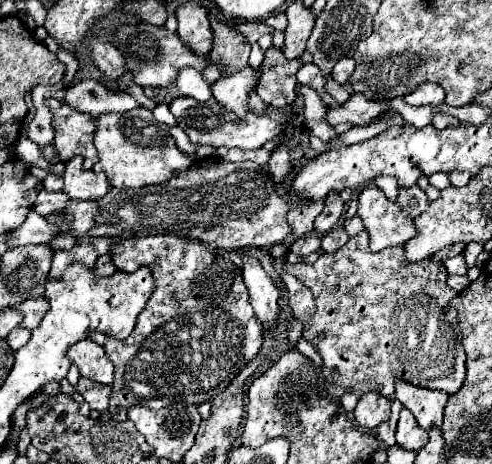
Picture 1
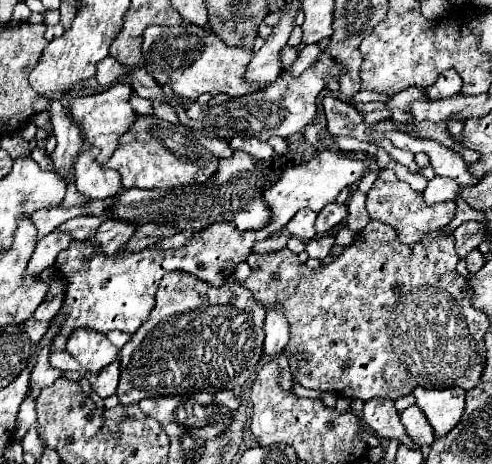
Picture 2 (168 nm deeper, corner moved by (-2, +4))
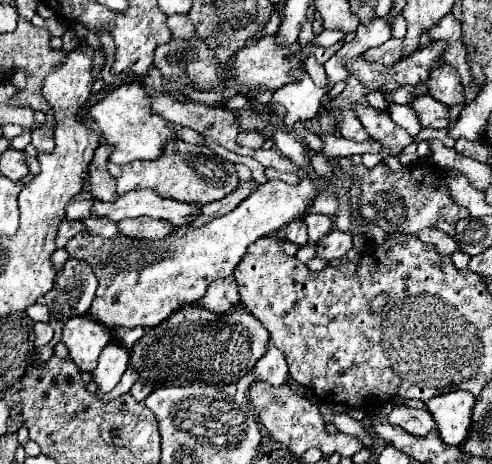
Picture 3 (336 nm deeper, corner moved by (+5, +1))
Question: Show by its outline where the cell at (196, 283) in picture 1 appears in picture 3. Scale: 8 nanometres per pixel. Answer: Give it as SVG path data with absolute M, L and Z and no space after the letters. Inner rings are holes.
M184 306L184 310L178 310L170 318L166 318L162 324L154 328L146 328L144 338L132 346L132 368L140 372L142 382L156 382L160 386L188 386L188 384L212 384L212 386L224 386L230 382L238 382L242 376L246 376L254 364L262 358L262 354L268 348L268 330L248 310L236 308L230 314L216 314L208 312L204 308L196 306Z

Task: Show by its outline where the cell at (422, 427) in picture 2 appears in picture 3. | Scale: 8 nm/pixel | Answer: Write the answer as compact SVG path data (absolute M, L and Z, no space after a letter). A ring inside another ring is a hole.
M394 406L394 410L388 416L388 422L392 426L400 426L410 434L424 436L434 428L434 418L426 410L414 410L406 406Z

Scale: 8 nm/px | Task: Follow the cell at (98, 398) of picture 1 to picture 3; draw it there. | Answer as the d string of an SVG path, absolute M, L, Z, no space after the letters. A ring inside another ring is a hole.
M108 344L100 354L98 368L92 372L94 382L100 386L102 392L114 390L114 386L126 372L128 364L130 364L130 350L120 344Z

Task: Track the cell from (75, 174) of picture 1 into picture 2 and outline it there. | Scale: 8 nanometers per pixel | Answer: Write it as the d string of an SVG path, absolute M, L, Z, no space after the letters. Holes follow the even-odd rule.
M89 147L81 151L75 159L73 173L75 173L75 185L77 191L83 193L87 199L107 199L121 189L121 177L113 169L103 169L95 163L95 157L99 155L97 147Z

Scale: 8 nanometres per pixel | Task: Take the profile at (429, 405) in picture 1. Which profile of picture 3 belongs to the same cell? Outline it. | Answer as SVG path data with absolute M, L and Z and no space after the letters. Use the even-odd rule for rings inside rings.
M450 392L430 398L426 404L436 420L440 438L450 446L460 446L468 438L476 396L468 392Z

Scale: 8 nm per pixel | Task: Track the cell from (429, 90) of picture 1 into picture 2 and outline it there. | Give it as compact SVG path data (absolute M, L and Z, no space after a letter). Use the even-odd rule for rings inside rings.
M451 69L441 73L431 87L423 89L423 93L429 101L445 99L445 97L451 97L451 95L457 95L459 91L461 91L461 79L459 79L457 71L451 71Z

